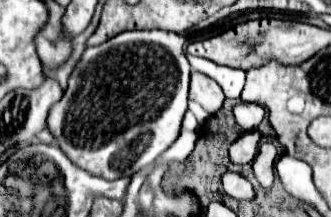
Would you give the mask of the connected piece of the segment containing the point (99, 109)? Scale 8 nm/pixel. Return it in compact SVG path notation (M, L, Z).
M147 29L123 31L97 47L85 49L73 73L69 75L65 95L49 109L47 119L47 129L53 133L59 149L71 159L71 163L89 171L91 175L119 179L153 165L155 159L175 143L187 111L189 93L189 61L183 51L185 43L185 35Z

